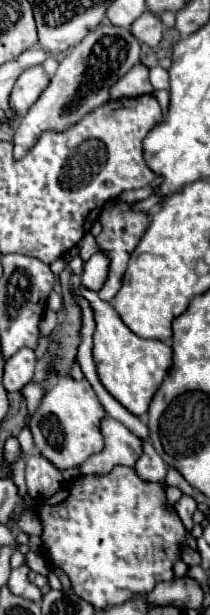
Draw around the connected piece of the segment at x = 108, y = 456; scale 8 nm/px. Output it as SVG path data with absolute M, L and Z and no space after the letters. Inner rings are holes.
M103 417L101 431L105 449L97 455L91 455L81 465L81 473L103 475L109 473L115 465L135 465L141 455L141 439L137 439L123 423L113 417Z

